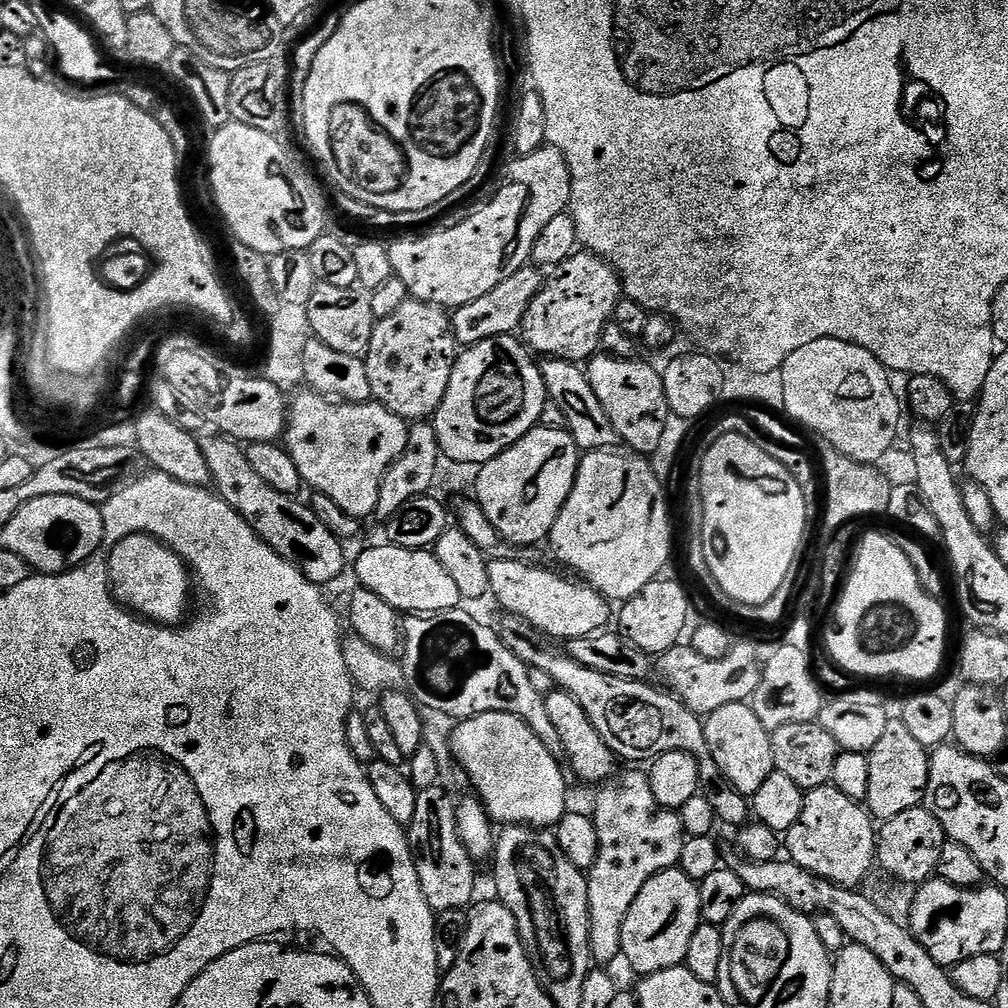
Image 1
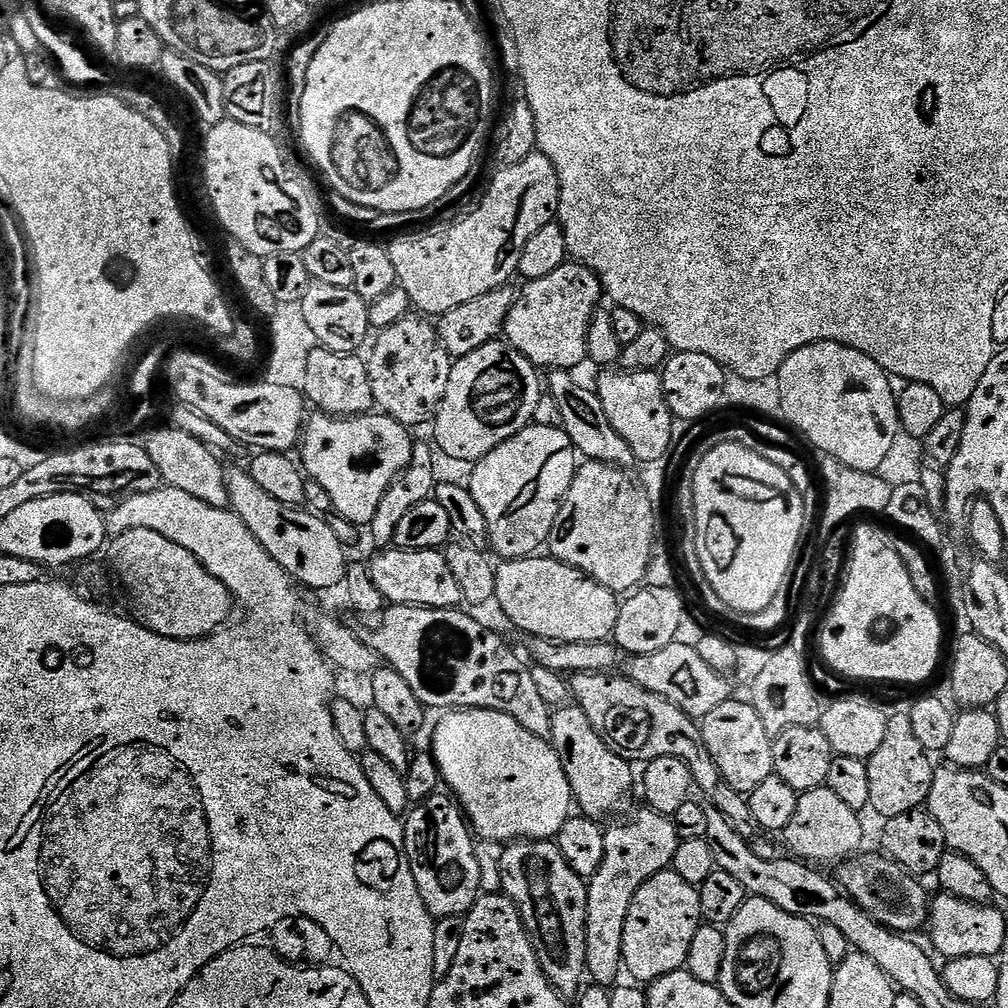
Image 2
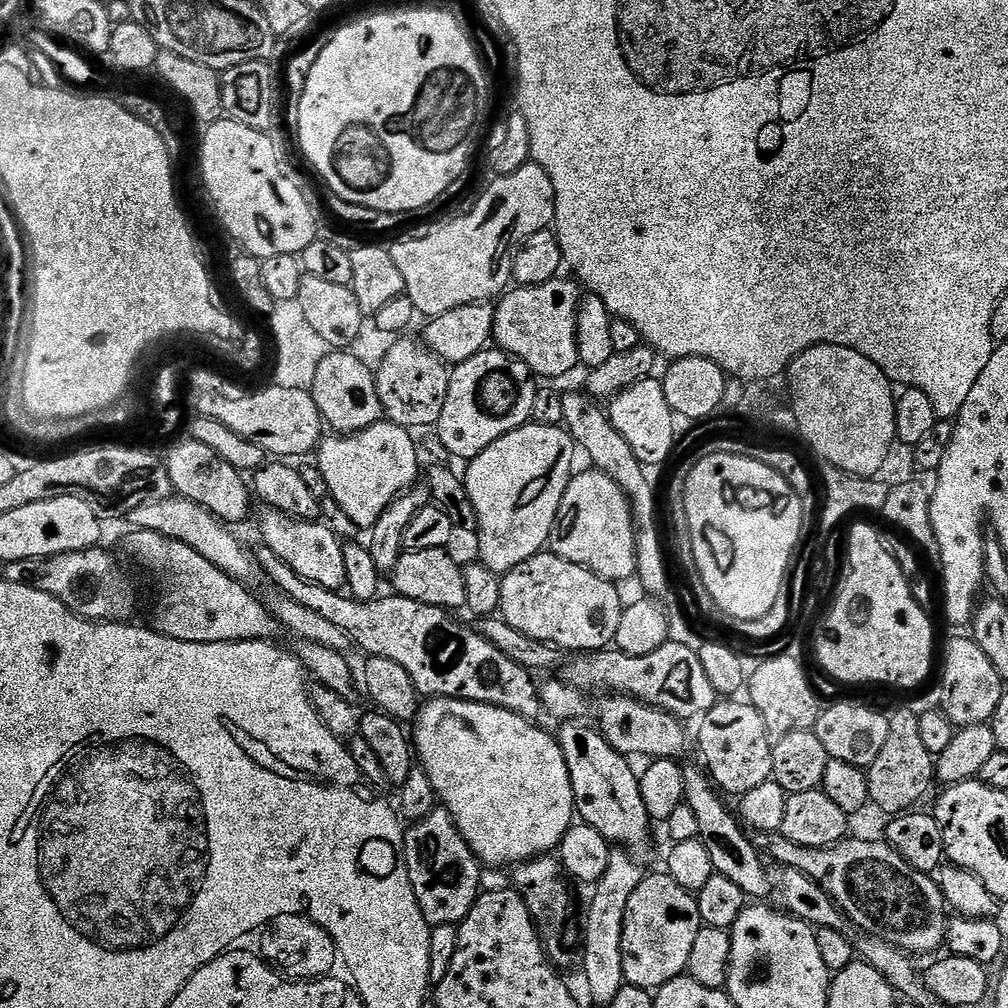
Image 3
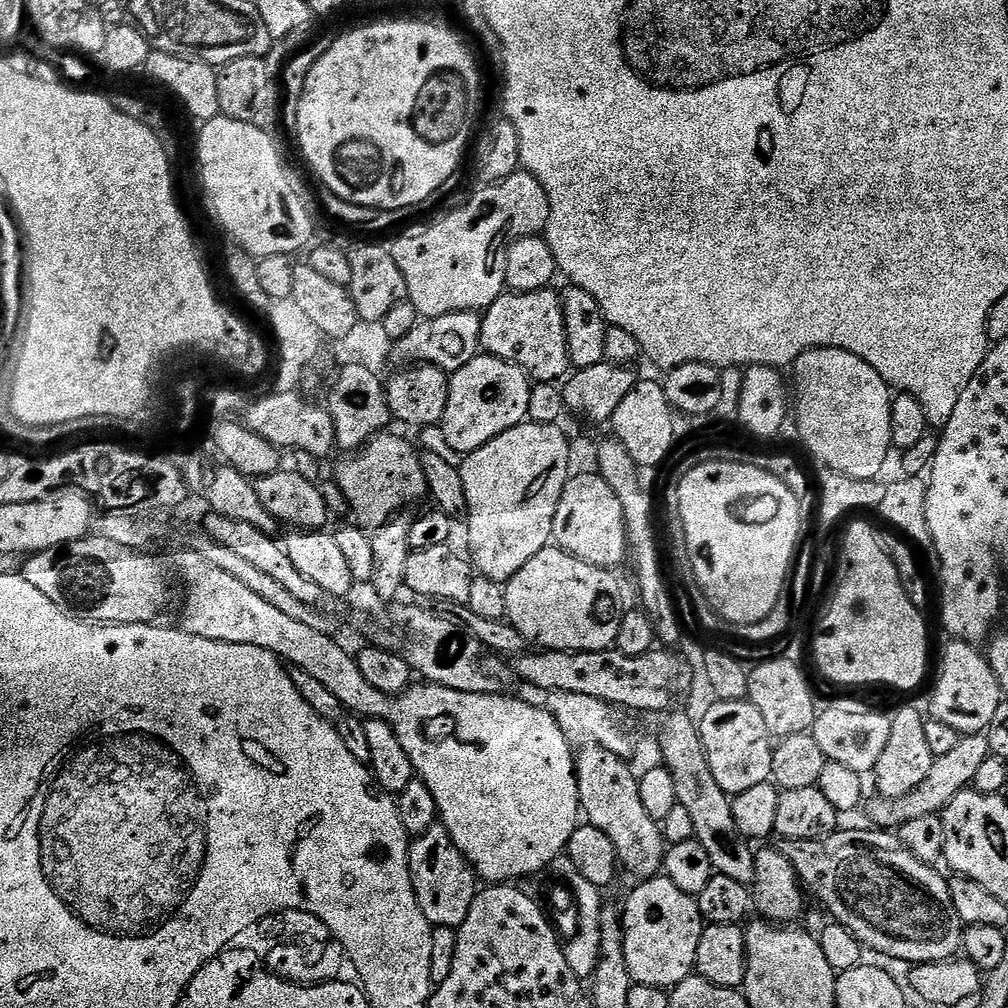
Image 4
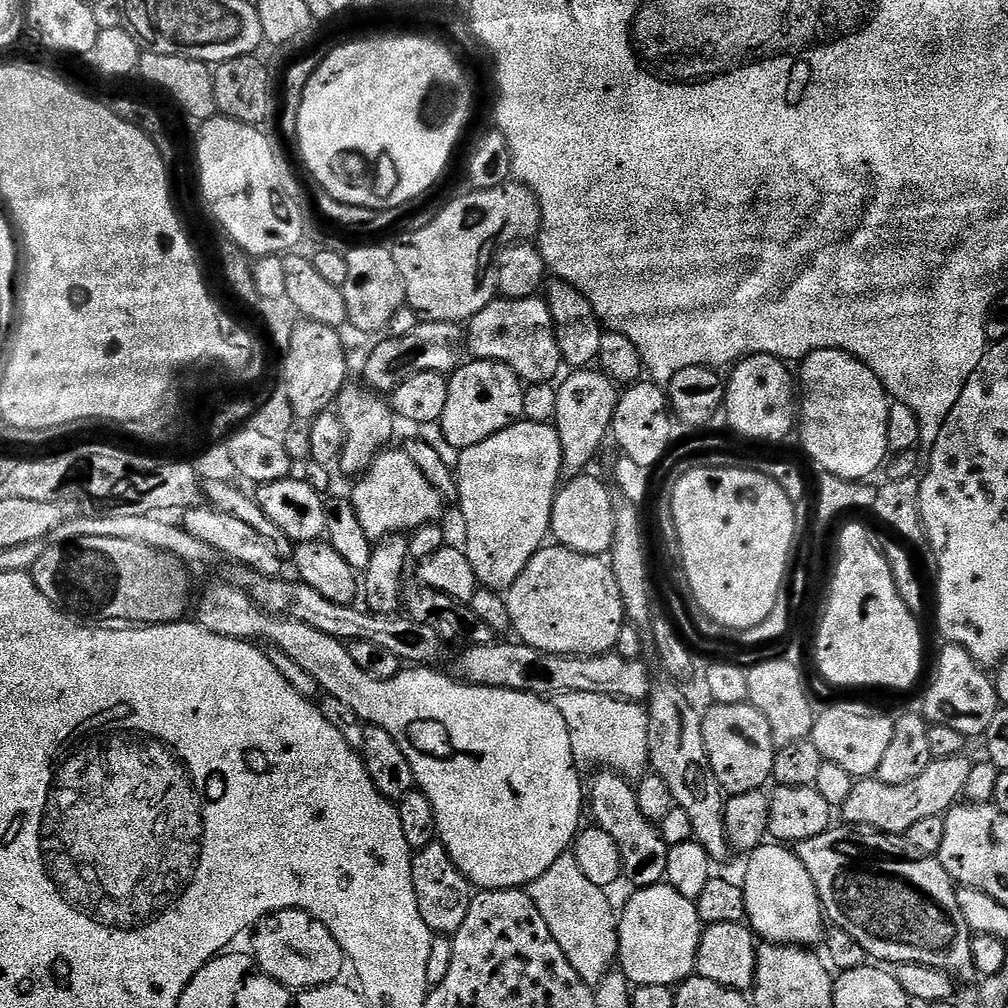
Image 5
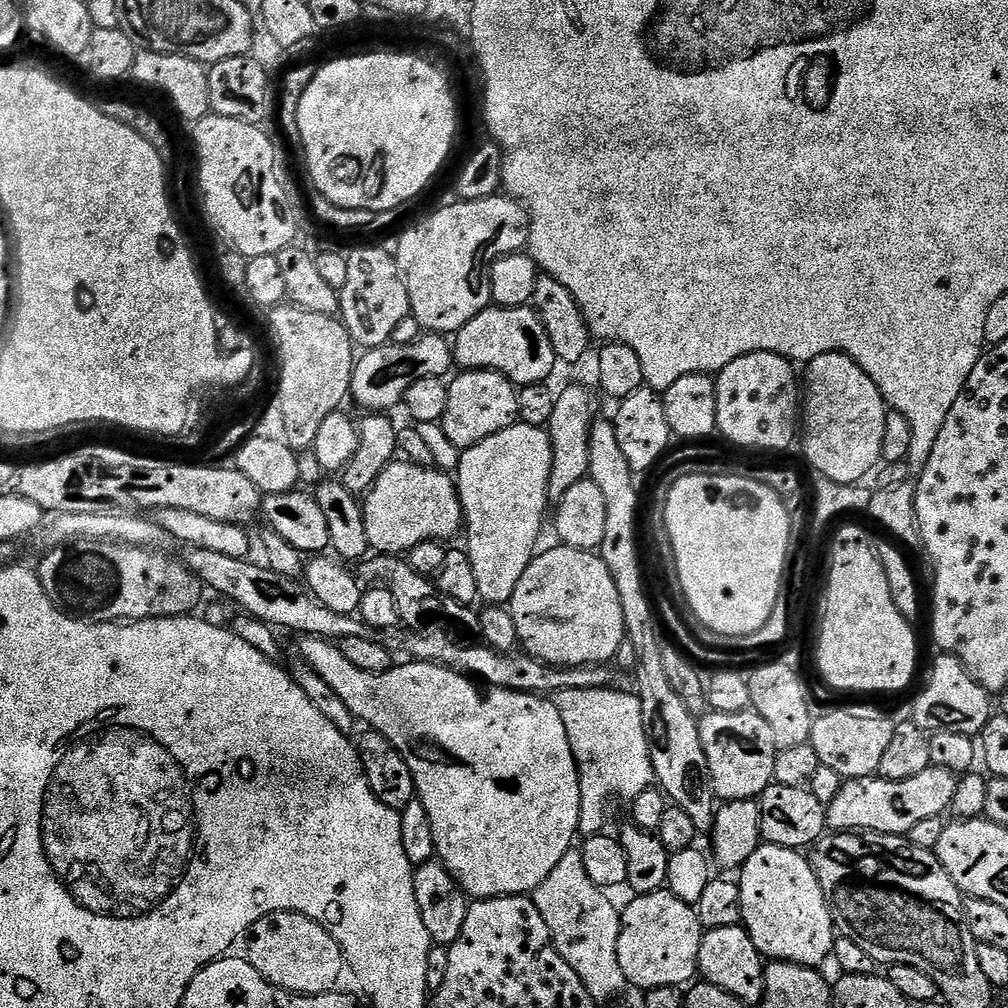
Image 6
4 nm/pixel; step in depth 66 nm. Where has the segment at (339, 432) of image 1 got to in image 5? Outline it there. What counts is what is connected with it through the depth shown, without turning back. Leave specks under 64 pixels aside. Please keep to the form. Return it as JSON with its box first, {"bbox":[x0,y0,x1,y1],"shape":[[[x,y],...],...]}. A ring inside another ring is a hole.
{"bbox":[350,450,446,542],"shape":[[[385,450],[374,461],[371,470],[355,481],[356,489],[350,495],[350,502],[356,507],[358,522],[362,522],[362,530],[366,530],[366,538],[374,542],[387,540],[397,534],[411,534],[417,528],[437,523],[444,512],[446,501],[440,496],[430,482],[426,482],[426,474],[414,466],[410,454],[402,450]]]}

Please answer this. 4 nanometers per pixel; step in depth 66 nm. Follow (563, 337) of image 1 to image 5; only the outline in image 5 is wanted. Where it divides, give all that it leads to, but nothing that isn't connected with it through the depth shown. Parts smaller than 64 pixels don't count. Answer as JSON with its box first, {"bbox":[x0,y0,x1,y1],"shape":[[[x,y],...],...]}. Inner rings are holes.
{"bbox":[466,295,562,385],"shape":[[[539,295],[517,300],[491,300],[482,311],[467,321],[466,348],[477,360],[508,364],[525,385],[555,381],[556,371],[562,368],[551,312],[546,300]]]}

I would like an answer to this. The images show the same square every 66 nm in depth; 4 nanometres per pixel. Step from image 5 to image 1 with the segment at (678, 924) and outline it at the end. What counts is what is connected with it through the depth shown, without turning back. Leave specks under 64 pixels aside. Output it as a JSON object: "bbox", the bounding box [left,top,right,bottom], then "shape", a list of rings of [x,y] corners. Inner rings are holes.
{"bbox":[620,866,701,977],"shape":[[[679,866],[667,868],[658,874],[654,874],[654,878],[650,878],[646,882],[646,886],[642,886],[642,890],[638,890],[638,898],[634,898],[634,906],[630,906],[630,914],[626,914],[626,922],[622,922],[622,946],[620,947],[623,959],[628,959],[628,964],[634,971],[640,972],[641,977],[652,975],[655,972],[661,972],[667,968],[678,968],[684,964],[686,958],[686,950],[690,950],[690,938],[694,938],[694,930],[698,930],[701,923],[700,919],[700,886],[697,881],[691,880]]]}

